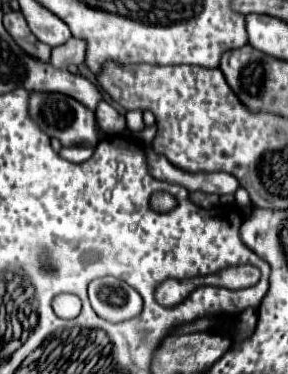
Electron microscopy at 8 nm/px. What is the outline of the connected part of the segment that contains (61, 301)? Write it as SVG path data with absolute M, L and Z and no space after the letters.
M68 293L56 295L52 309L62 319L74 319L80 313L80 299L76 295L68 295Z

